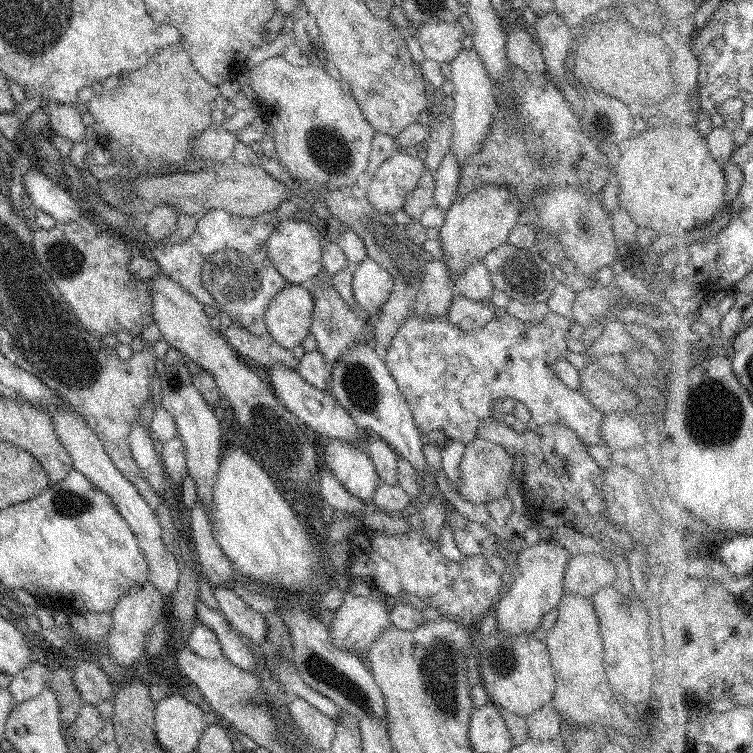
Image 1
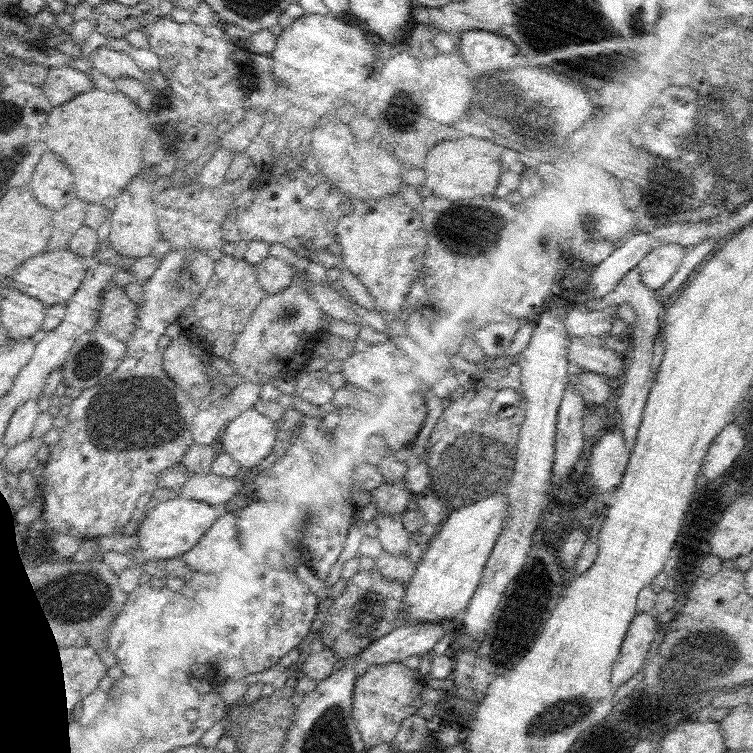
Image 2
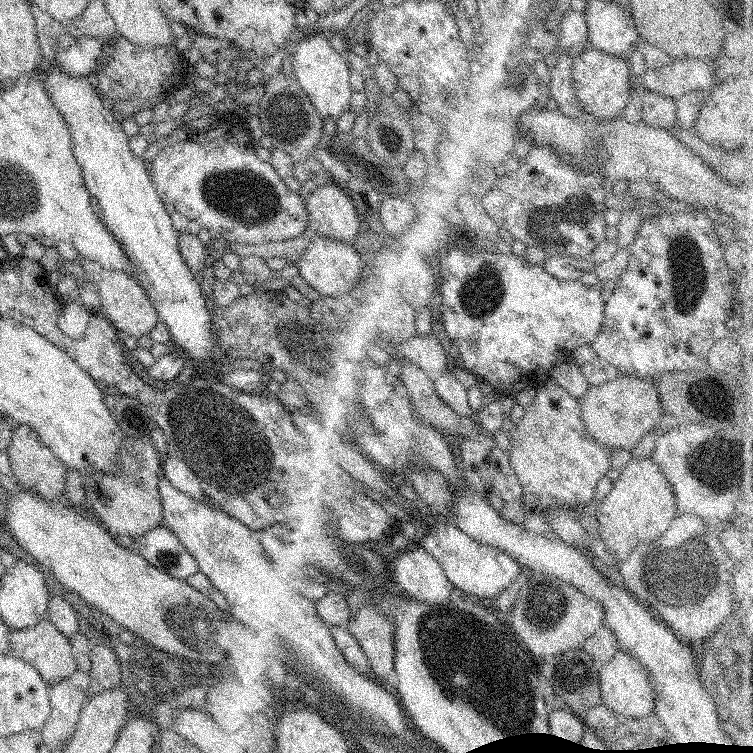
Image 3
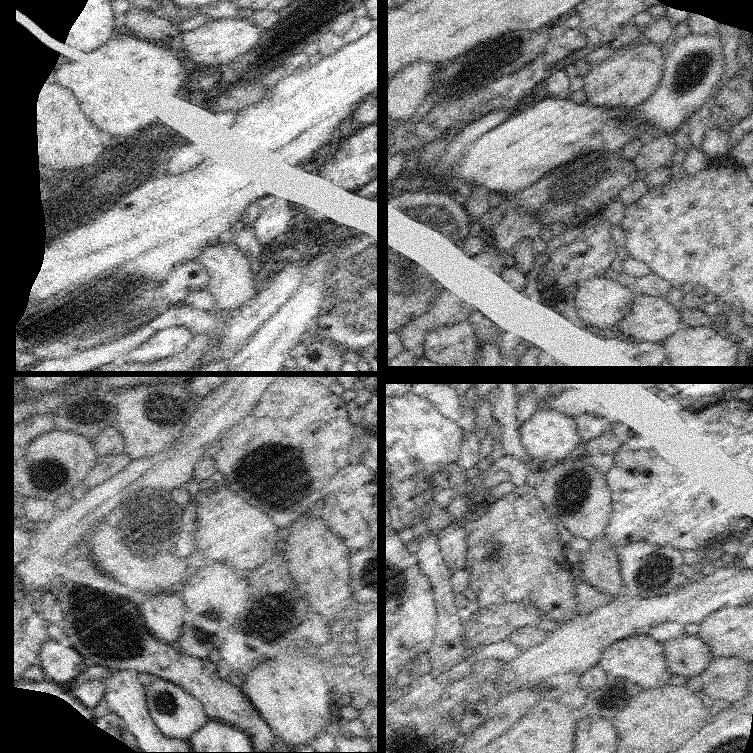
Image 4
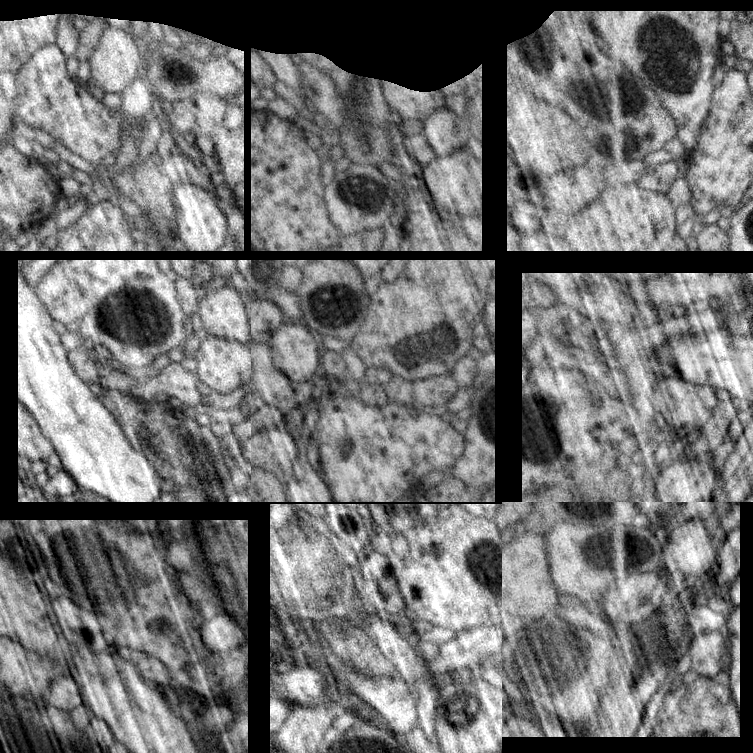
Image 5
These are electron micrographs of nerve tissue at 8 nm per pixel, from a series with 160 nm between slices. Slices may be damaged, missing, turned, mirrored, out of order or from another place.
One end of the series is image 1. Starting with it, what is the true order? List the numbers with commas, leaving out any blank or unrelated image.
1, 3, 5, 4, 2

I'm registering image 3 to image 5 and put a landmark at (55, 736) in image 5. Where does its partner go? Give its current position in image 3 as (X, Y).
(162, 605)

